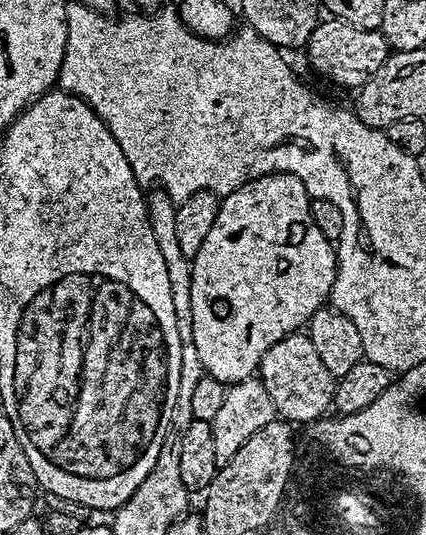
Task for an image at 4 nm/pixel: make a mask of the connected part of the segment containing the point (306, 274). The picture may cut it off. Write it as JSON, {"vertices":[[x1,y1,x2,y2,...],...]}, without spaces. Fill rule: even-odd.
{"vertices":[[286,173,263,175,260,179,251,179,245,185,241,185,235,191,222,196,219,212,213,221,213,229,205,233,205,241,201,241,201,249,190,260,191,263,191,344,197,351,199,366,210,378,216,379,224,385,239,383,242,379,252,377,259,370,259,362,265,357,265,353,277,341,281,341,286,335,296,334,302,325,310,324,315,312,320,310,328,302,331,294,331,282,335,280,335,268,337,266,337,251,332,240,321,233,321,229,315,224,311,214,312,200,309,198,303,182,297,177]]}

